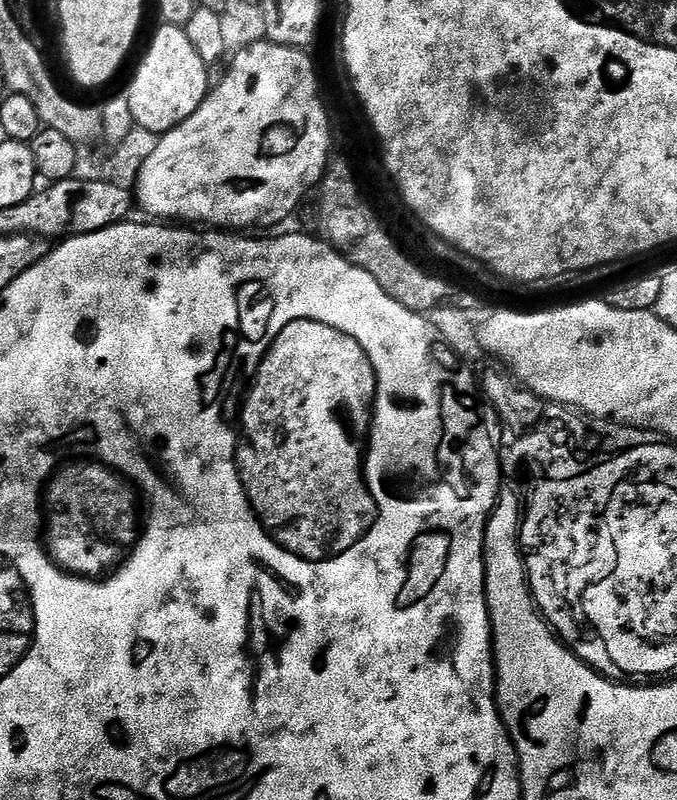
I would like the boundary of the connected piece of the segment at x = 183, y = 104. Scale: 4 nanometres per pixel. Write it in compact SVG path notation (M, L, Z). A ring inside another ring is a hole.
M160 24L152 36L152 45L144 56L144 61L136 68L126 95L133 114L133 122L138 127L159 134L174 130L208 97L208 65L198 58L190 38L186 38L183 28Z

